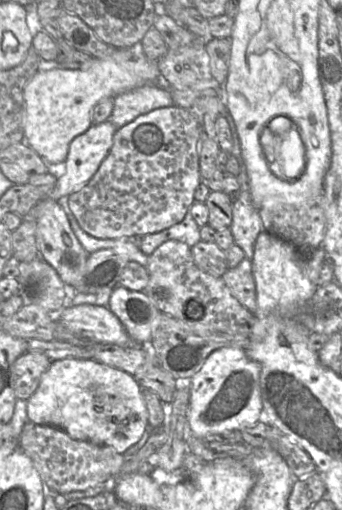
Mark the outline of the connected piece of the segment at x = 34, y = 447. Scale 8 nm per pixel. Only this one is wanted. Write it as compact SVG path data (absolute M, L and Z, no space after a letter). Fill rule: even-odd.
M27 421L22 427L19 448L32 460L43 485L50 491L67 494L84 491L117 475L125 462L114 448L91 441L75 440L64 430Z

